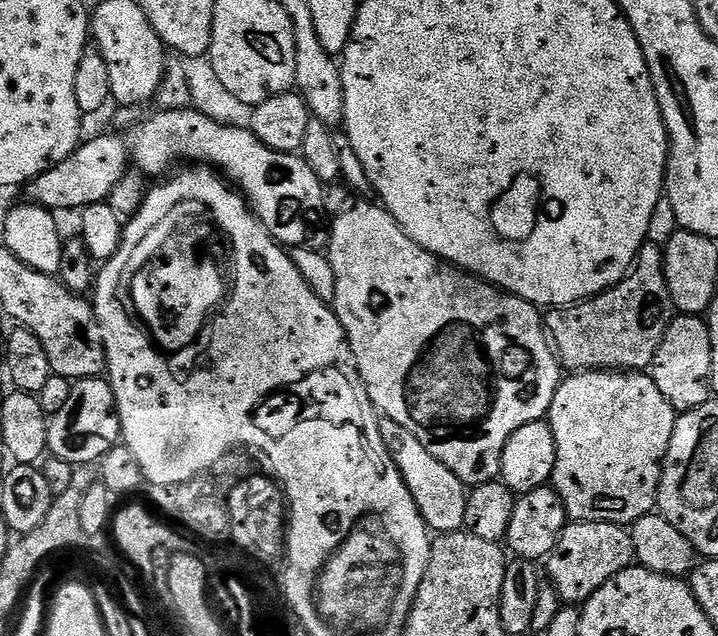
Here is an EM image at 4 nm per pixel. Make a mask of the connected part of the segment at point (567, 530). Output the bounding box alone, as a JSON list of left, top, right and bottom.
[546,520,633,606]

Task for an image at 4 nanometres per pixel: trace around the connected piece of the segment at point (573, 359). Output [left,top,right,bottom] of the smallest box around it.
[542,242,666,373]

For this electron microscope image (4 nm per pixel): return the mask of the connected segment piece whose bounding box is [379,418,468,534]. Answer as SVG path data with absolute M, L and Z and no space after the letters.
M387 418L381 419L379 426L382 442L394 466L402 474L406 490L410 490L429 529L436 534L461 531L464 528L468 501L465 484L450 470L446 470L446 466L442 466L442 462L438 462L438 458L434 458L434 454L430 454L430 450L426 450L426 446L422 446L418 438L414 438L414 434L410 434L410 430L402 430L402 426Z

